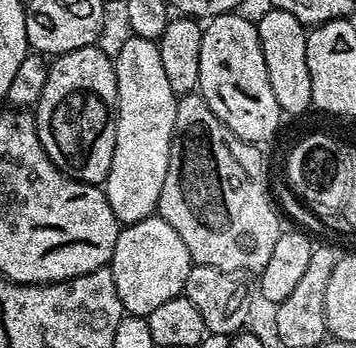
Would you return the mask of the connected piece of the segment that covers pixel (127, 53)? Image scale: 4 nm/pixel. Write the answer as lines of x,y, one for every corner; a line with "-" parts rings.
138,35
118,49
113,59
115,85
117,86
117,120
115,121
115,157
111,157
111,169
107,173
103,190
115,213
118,224
128,225
143,221
157,210
159,193
163,193
163,181
167,177
167,161
171,157
171,133
175,129
175,109
179,98
167,81
163,60
159,58
156,42

